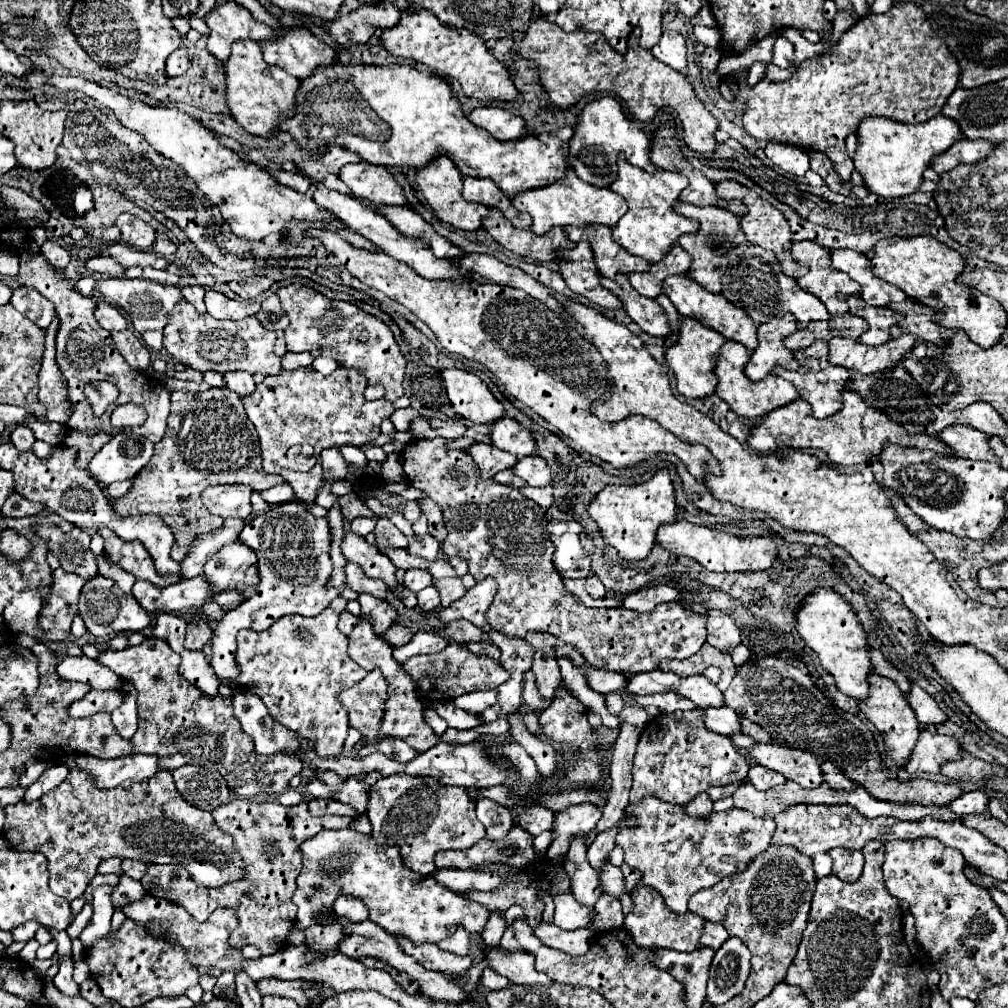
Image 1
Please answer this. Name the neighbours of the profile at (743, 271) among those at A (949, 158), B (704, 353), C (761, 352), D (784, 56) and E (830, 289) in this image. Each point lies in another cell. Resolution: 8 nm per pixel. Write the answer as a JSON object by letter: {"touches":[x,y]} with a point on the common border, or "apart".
{"A":"apart","B":"apart","C":{"touches":[781,315]},"D":"apart","E":{"touches":[814,296]}}

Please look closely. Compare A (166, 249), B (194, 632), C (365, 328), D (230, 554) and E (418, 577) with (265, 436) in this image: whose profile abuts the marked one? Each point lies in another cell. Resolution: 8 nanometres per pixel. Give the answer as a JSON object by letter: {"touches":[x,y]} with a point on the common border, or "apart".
{"A":"apart","B":"apart","C":{"touches":[356,370]},"D":"apart","E":"apart"}

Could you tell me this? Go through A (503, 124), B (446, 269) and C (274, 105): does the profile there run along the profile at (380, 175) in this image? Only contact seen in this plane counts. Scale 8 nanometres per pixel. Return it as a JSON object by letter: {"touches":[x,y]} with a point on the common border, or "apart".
{"A":"apart","B":{"touches":[363,199]},"C":"apart"}

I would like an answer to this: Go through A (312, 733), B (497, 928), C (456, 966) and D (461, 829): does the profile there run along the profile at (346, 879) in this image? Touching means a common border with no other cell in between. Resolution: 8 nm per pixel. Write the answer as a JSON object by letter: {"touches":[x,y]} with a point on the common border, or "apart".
{"A":"apart","B":{"touches":[485,924]},"C":{"touches":[414,943]},"D":{"touches":[400,856]}}

